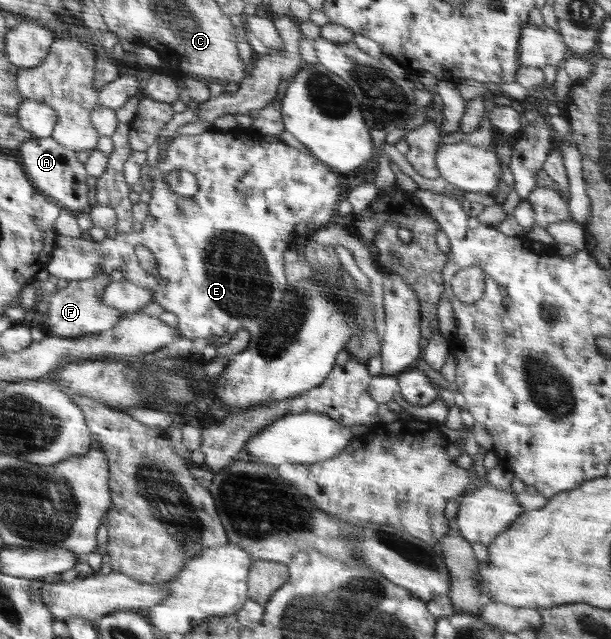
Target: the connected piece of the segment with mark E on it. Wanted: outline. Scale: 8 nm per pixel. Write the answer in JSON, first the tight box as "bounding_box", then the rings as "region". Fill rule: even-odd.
{"bounding_box":[45,129,341,342],"region":[[[209,129],[202,135],[179,135],[168,145],[165,157],[159,157],[146,174],[153,188],[141,231],[111,232],[99,243],[57,235],[45,270],[55,279],[75,281],[119,270],[123,279],[149,288],[153,302],[159,303],[165,313],[176,313],[180,335],[196,342],[226,333],[234,335],[238,329],[253,332],[273,315],[287,290],[284,251],[296,238],[295,225],[310,221],[320,227],[331,224],[341,193],[338,174],[319,159],[281,141],[267,142],[254,130]],[[173,169],[186,169],[197,178],[199,189],[193,197],[177,195],[165,182],[165,175]],[[137,245],[144,245],[155,255],[157,277],[140,268],[134,255]]]}

